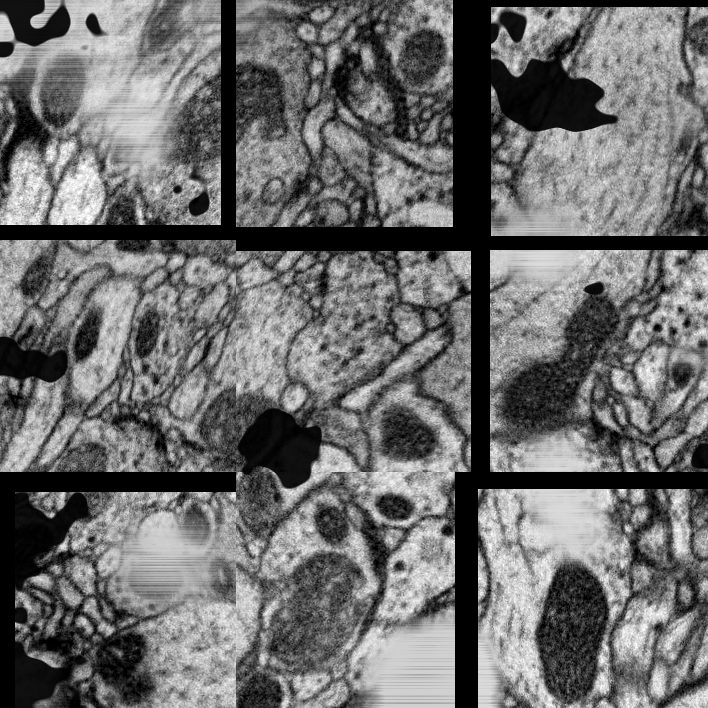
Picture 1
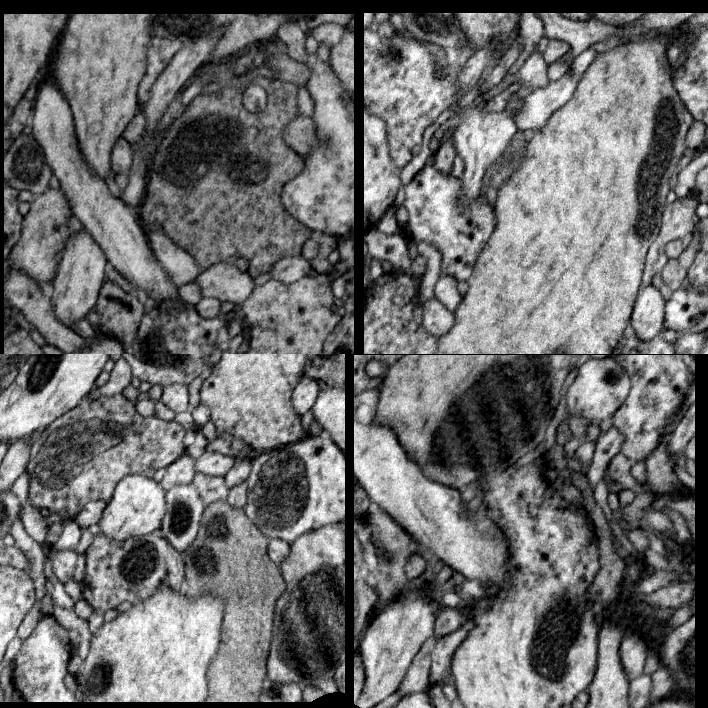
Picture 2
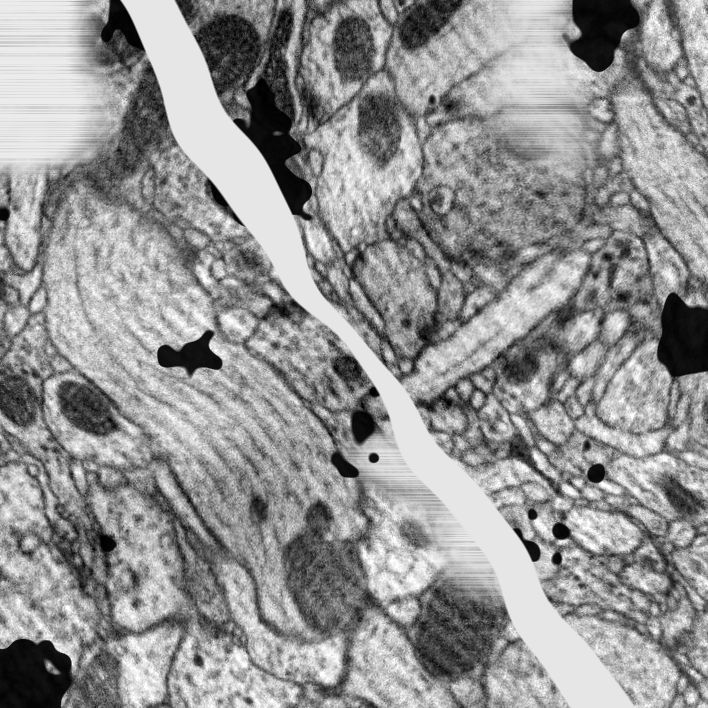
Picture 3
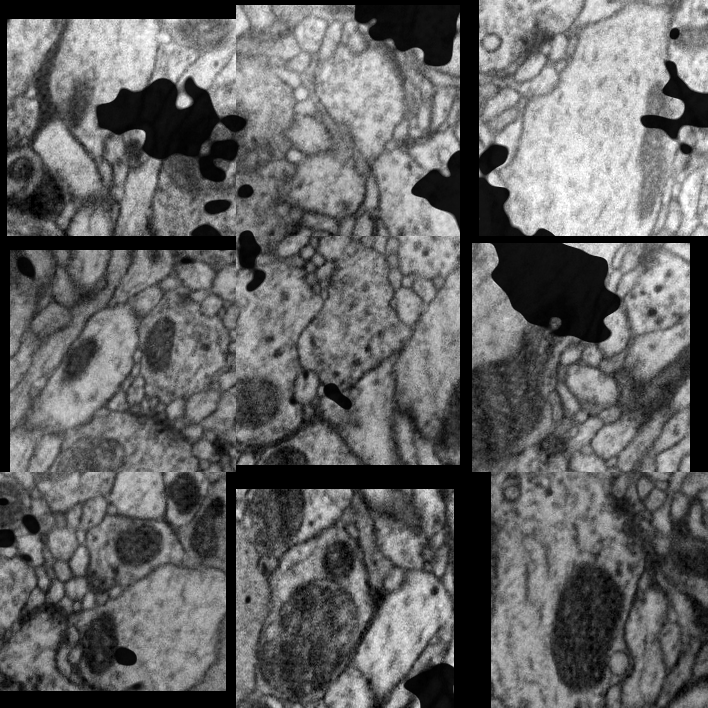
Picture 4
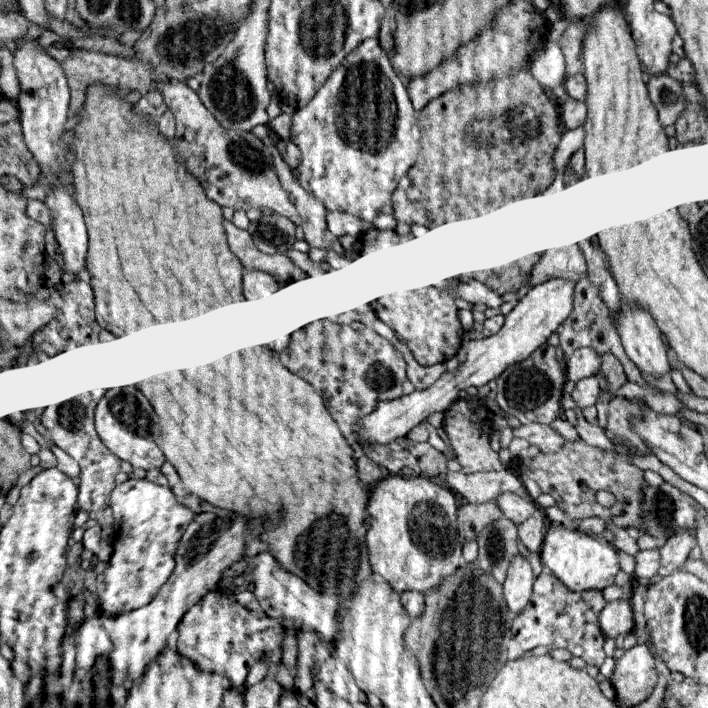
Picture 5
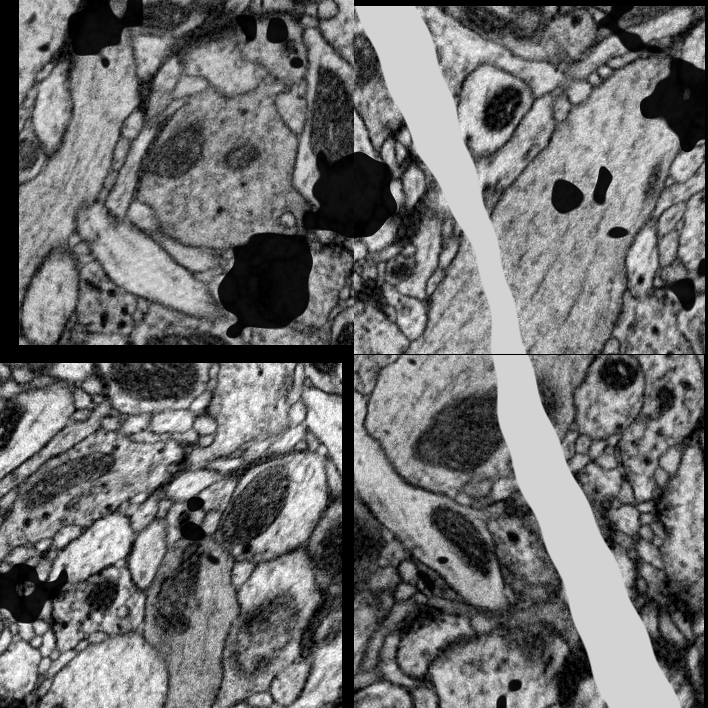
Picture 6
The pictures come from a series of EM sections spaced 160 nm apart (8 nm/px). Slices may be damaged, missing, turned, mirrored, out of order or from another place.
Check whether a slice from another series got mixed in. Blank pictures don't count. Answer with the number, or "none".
none

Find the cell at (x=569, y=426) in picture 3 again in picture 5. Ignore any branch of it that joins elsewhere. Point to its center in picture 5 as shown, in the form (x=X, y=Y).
(x=542, y=436)

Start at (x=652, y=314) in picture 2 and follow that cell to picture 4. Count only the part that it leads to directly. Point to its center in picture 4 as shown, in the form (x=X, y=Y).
(x=616, y=332)

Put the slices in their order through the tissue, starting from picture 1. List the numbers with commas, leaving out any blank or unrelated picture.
1, 4, 2, 6, 5, 3

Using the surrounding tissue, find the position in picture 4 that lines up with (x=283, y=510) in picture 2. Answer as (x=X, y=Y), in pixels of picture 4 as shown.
(x=274, y=534)

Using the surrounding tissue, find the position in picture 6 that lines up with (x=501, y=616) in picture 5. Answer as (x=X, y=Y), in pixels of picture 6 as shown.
(x=152, y=604)

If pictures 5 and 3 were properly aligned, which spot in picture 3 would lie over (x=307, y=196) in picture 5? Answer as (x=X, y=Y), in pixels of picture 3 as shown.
(x=321, y=214)

